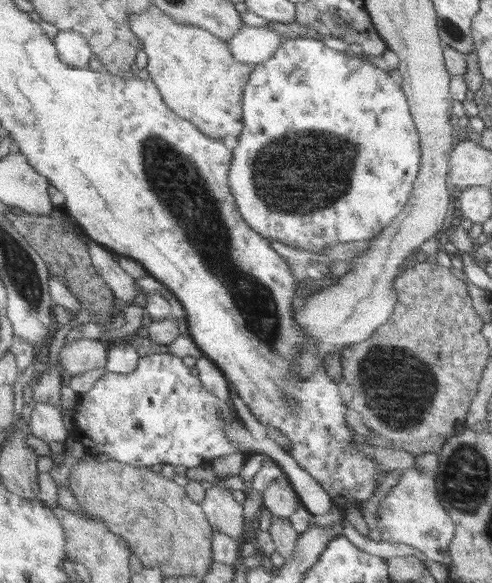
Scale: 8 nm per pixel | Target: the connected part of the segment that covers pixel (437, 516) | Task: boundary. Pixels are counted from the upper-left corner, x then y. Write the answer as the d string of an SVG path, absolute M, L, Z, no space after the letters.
M416 468L404 471L381 504L379 522L386 527L390 540L413 546L426 558L448 566L452 563L449 548L455 524L436 496L435 477Z

